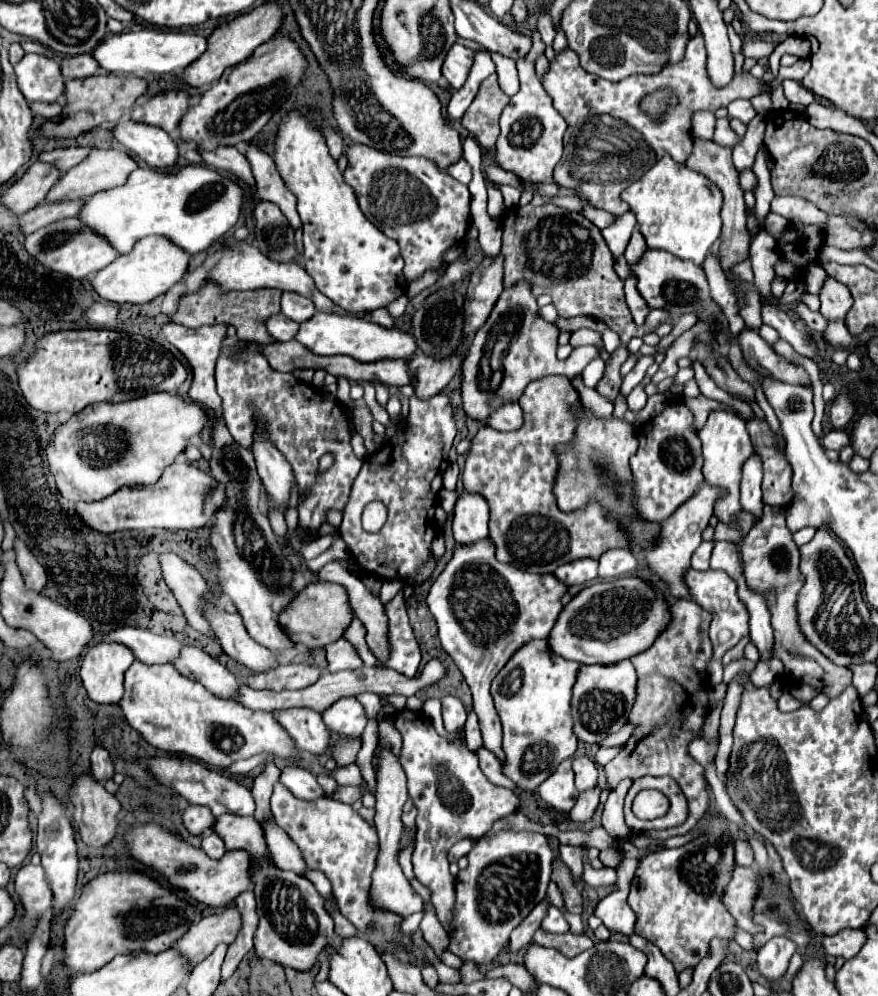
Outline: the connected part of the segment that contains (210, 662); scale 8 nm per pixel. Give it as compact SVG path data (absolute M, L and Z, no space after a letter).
M183 645L179 657L175 661L171 661L171 665L181 675L199 681L205 689L209 689L213 695L217 695L221 699L233 697L239 687L239 679L233 673L229 673L209 653L197 649L197 647L191 647L191 645Z

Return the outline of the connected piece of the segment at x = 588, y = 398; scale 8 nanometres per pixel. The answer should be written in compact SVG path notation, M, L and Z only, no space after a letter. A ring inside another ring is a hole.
M579 374L579 378L571 379L571 384L575 391L579 393L579 397L583 399L583 405L587 405L595 415L599 417L609 417L613 413L613 403L609 403L609 399L601 393L597 393L595 389L587 389L582 381L582 376Z

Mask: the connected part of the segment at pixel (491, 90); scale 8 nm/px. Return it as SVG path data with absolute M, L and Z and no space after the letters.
M497 73L481 83L475 101L463 115L463 127L481 147L489 149L495 145L495 139L499 137L499 115L509 101L509 95L505 95L497 83Z

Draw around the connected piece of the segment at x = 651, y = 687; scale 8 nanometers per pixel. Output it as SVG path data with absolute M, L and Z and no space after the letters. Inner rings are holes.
M677 601L673 607L669 607L669 613L671 621L659 635L659 639L647 651L631 657L639 683L629 721L635 723L637 729L623 745L623 751L605 765L607 781L611 787L615 787L625 777L639 779L643 775L655 773L665 773L679 783L689 805L689 815L677 827L645 833L659 839L685 835L687 831L691 831L691 825L695 825L709 809L705 769L687 753L687 745L699 733L707 715L705 667L707 659L711 657L711 641L707 635L711 615L707 615L707 611L703 611L697 603L687 601Z

